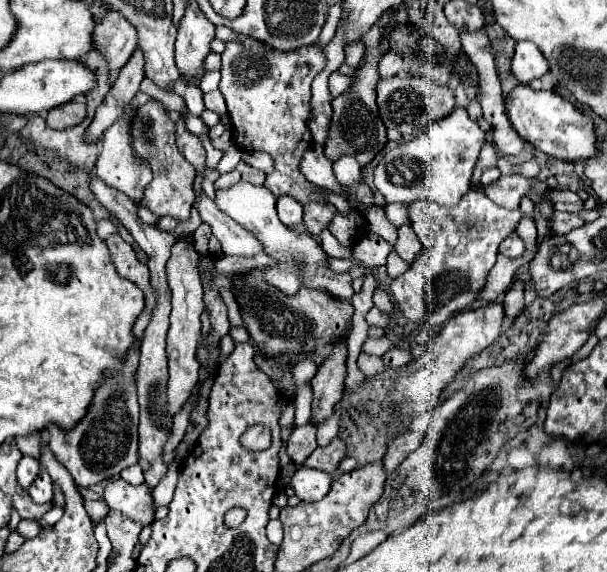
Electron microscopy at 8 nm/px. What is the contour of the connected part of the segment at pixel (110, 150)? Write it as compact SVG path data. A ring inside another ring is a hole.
M130 106L124 114L122 120L118 120L114 126L110 126L110 130L104 132L102 136L102 152L98 156L98 162L96 162L96 176L106 182L108 186L124 192L128 198L132 198L136 204L138 204L143 198L144 188L146 184L150 184L152 180L152 170L146 162L140 162L134 152L132 152L132 146L130 146L130 114L132 114L132 108Z

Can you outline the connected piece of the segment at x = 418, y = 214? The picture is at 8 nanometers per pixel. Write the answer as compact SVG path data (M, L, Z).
M470 190L460 200L460 204L454 208L440 208L434 202L416 200L416 202L408 204L408 214L410 214L410 224L422 242L422 250L420 250L418 258L414 260L414 264L410 266L410 270L392 282L390 290L392 290L392 298L398 306L398 310L406 318L410 318L414 322L424 322L424 324L436 328L474 302L474 294L478 292L478 288L482 286L482 282L488 276L488 270L496 262L498 244L518 226L522 212L518 208L506 210L506 208L498 206L496 202L492 202L484 192Z

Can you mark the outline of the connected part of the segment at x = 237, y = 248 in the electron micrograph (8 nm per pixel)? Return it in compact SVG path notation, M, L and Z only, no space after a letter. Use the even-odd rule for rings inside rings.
M202 194L202 200L198 202L198 212L202 220L212 226L212 232L220 240L224 254L232 256L266 254L266 250L262 250L262 244L250 238L250 232L246 232L246 228L238 226L238 222L228 218L228 214L222 214L214 200L206 198L206 194Z

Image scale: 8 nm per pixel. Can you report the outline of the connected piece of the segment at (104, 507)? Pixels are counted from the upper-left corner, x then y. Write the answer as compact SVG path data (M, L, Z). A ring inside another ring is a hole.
M84 500L84 508L94 522L102 520L108 514L108 504L104 500Z

